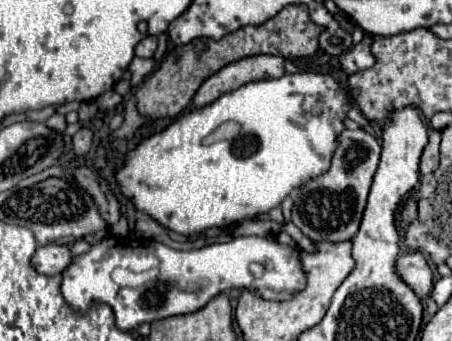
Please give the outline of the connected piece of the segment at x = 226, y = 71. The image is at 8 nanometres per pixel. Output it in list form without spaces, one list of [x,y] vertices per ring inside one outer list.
[[[275,55],[245,57],[225,65],[209,79],[205,79],[203,85],[197,89],[193,101],[197,107],[203,107],[213,103],[221,95],[239,89],[241,85],[247,85],[251,81],[261,81],[261,79],[279,79],[283,75],[285,75],[283,57],[275,57]]]

